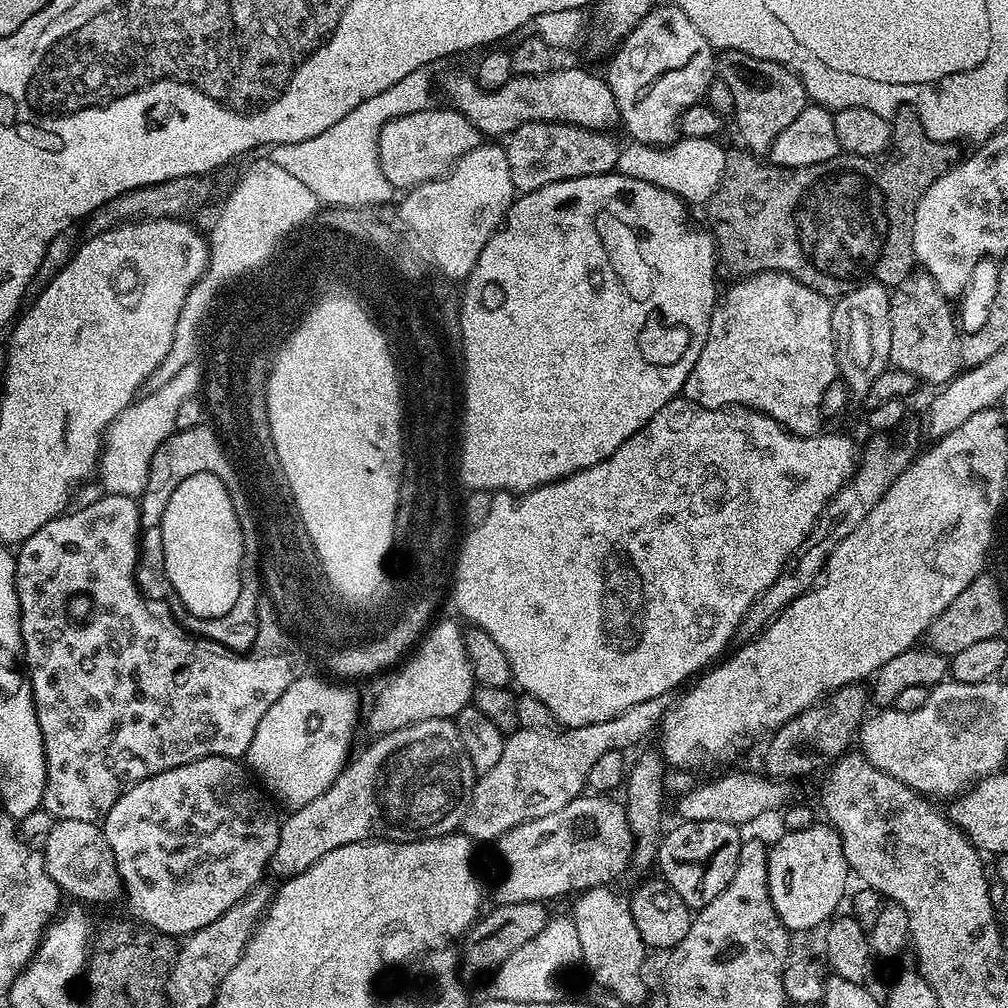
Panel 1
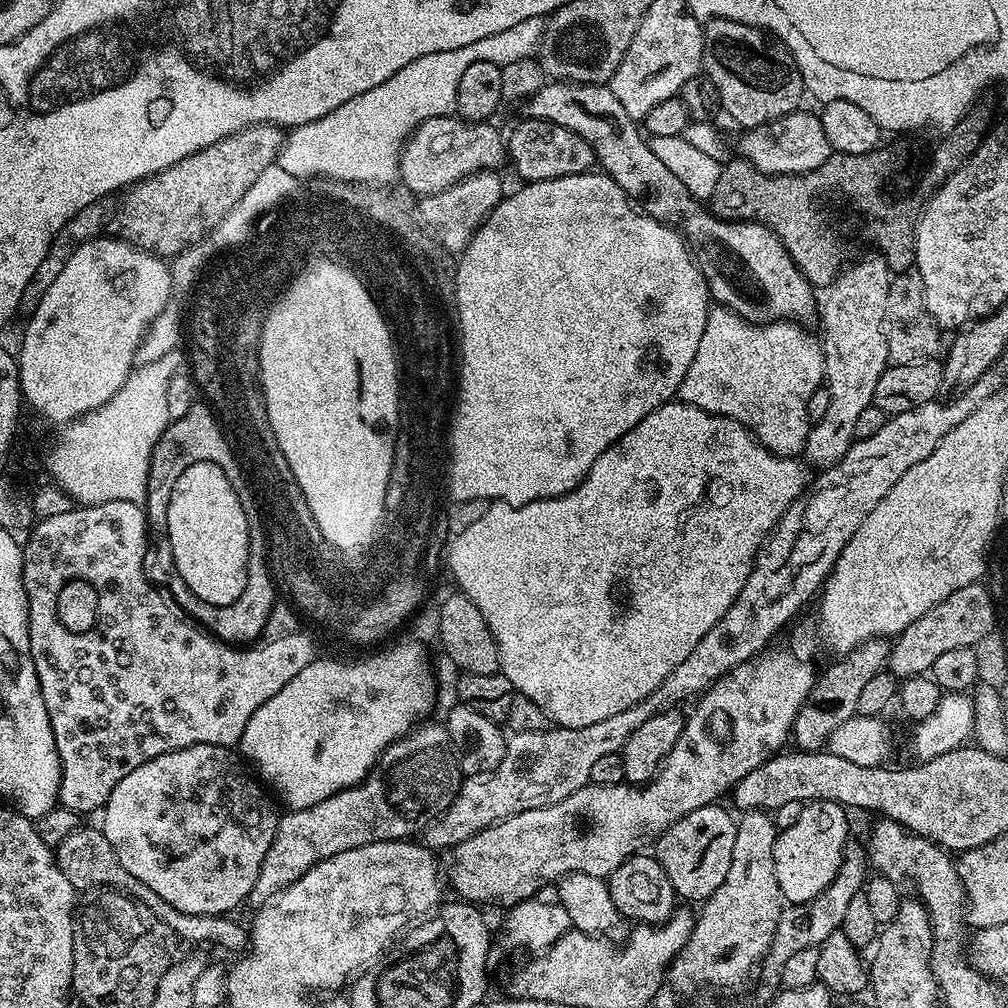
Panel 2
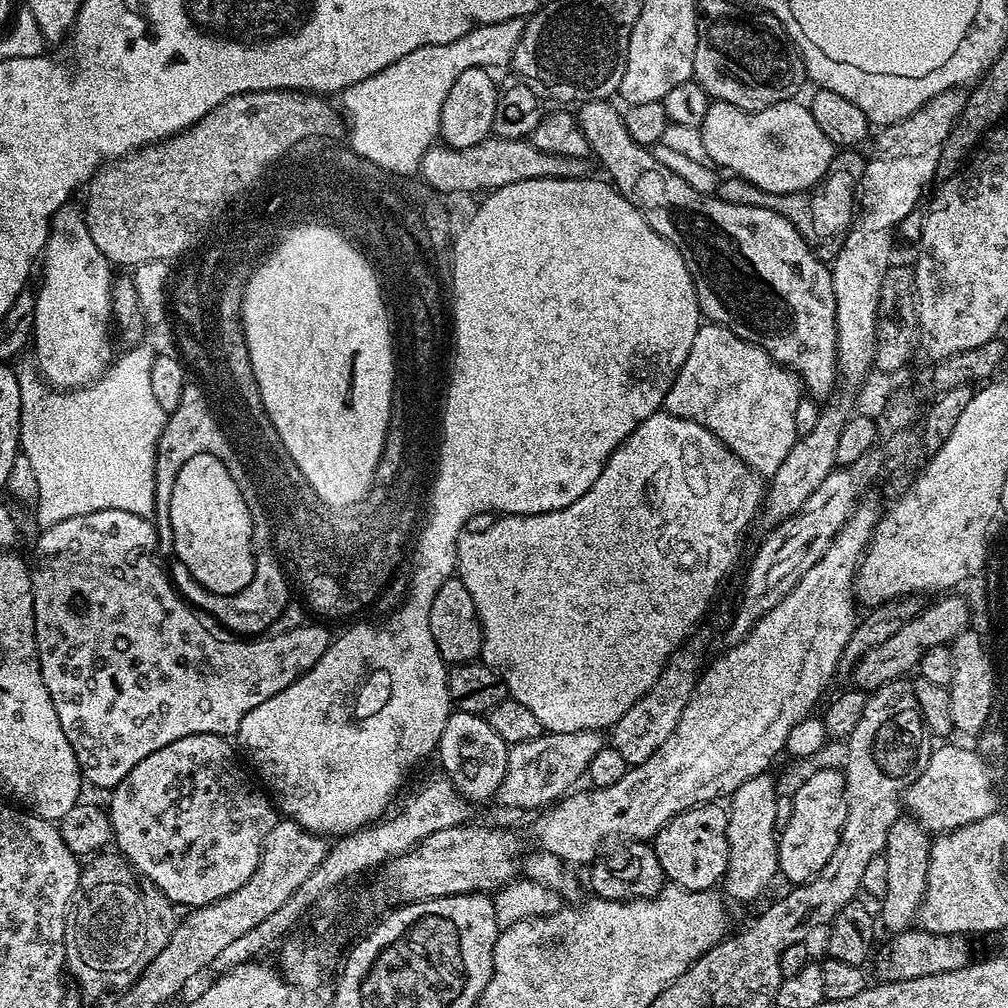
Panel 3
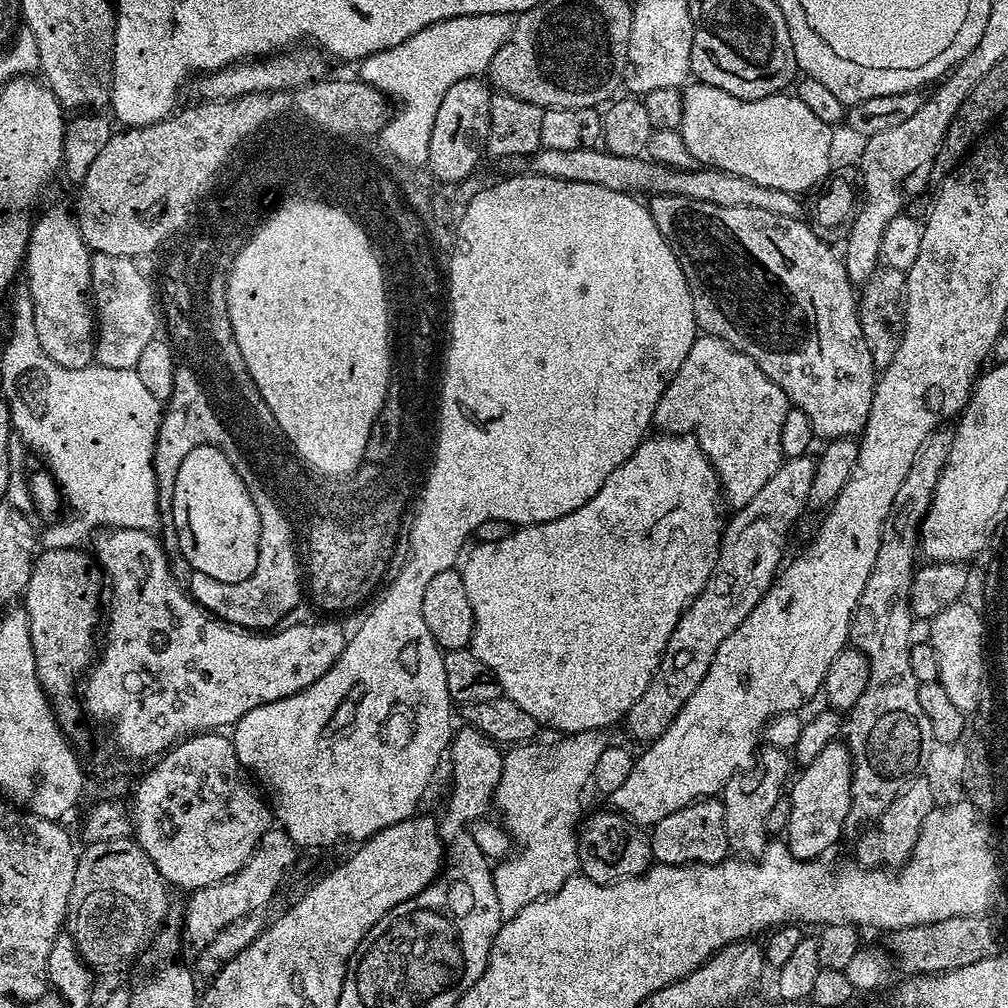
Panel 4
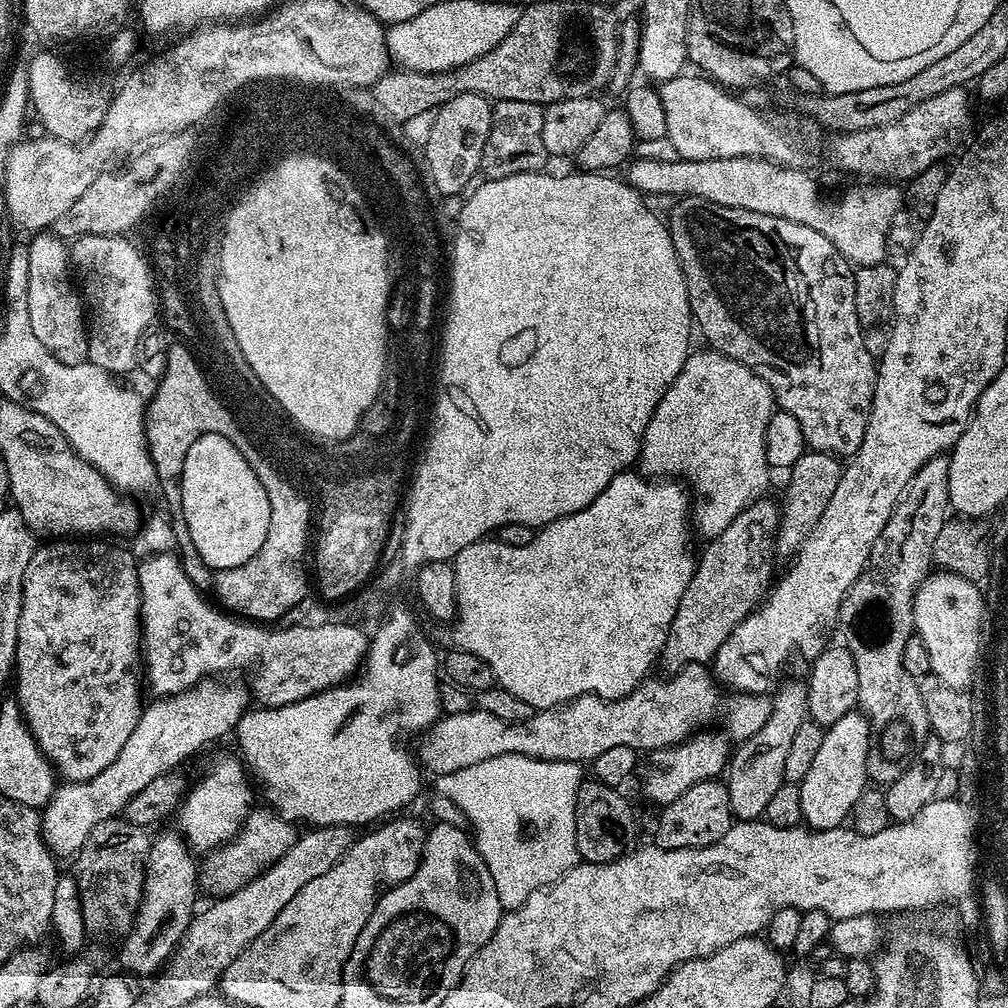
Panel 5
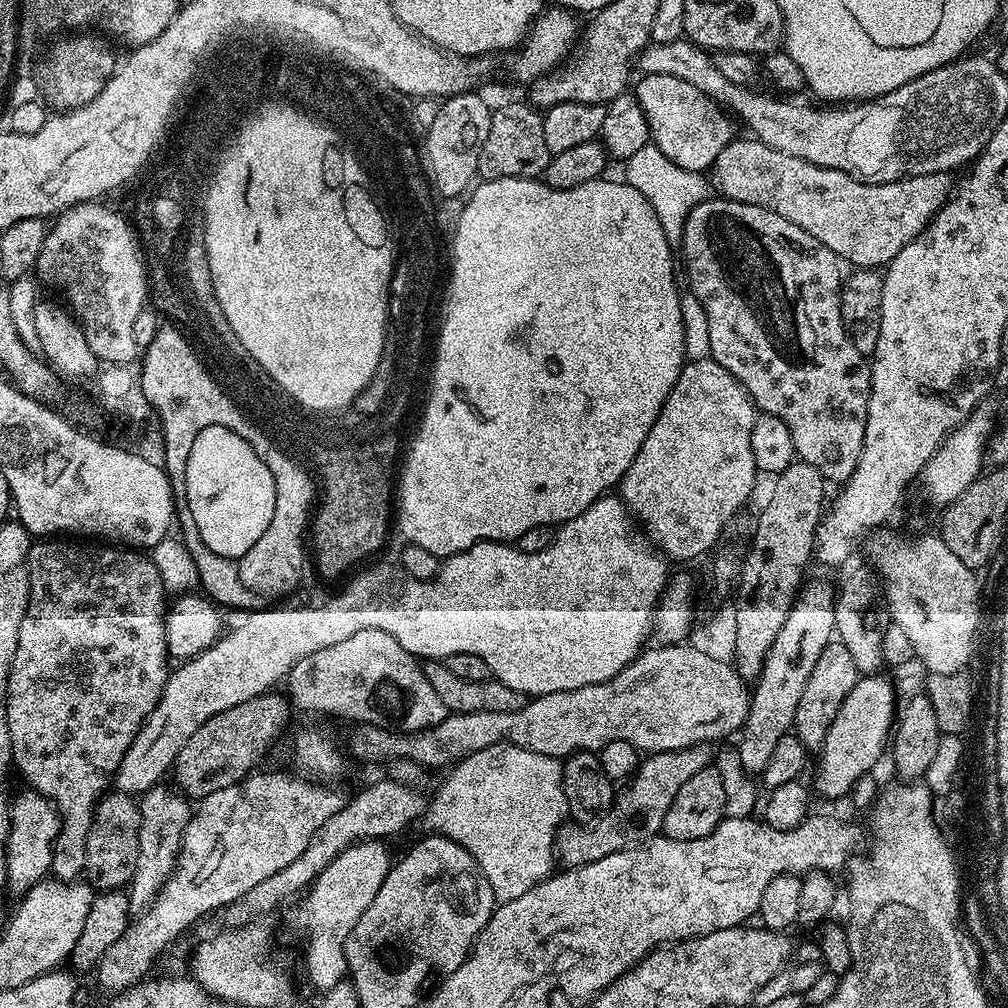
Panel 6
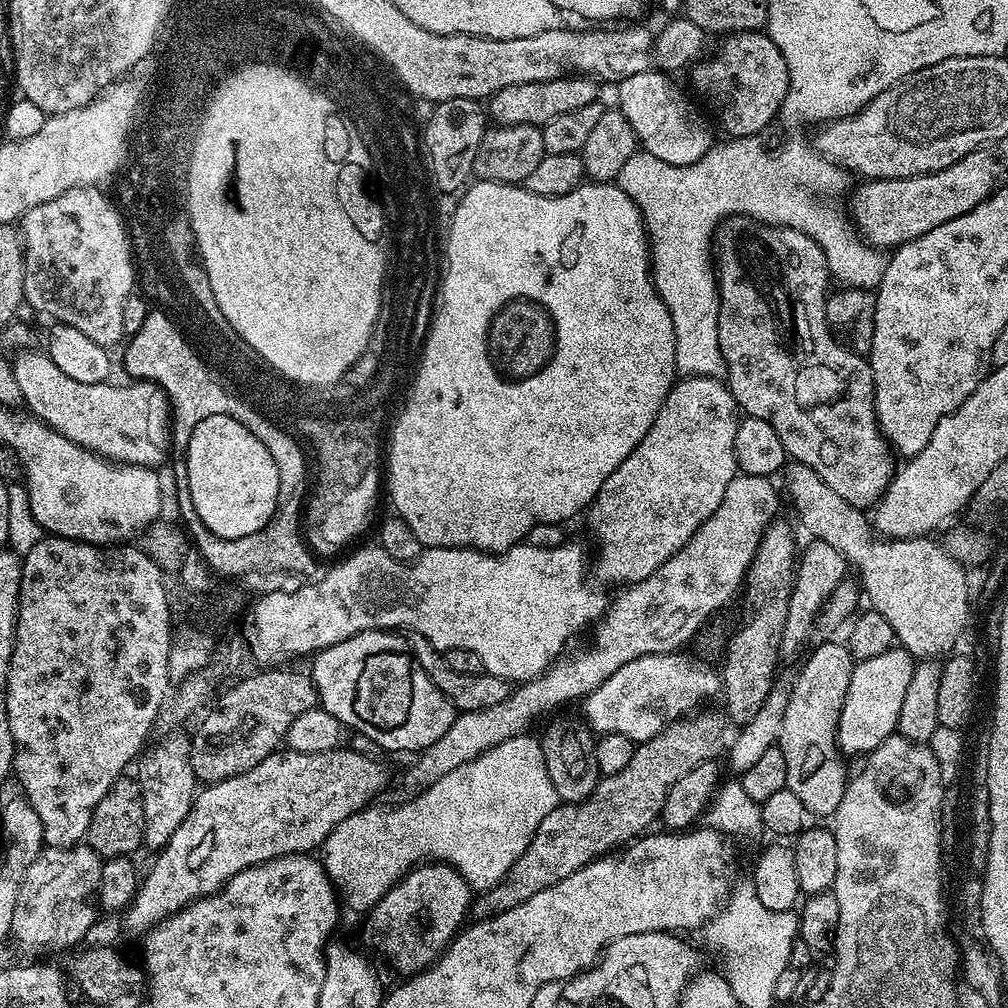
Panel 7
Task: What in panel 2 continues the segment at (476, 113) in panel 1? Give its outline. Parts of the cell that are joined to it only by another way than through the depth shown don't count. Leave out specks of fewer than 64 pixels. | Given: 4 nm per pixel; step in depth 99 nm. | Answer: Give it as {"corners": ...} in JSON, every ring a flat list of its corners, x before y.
{"corners":[[545,82,542,90,538,90,538,94,534,94,529,100,523,101,522,109,523,115,534,120,549,120,558,126,566,126,566,130,570,130,574,134,578,134,592,149,596,155,596,164,602,169,603,175,610,177,614,182,618,182,618,186,627,194,628,199,635,202,648,215,661,220,664,224,671,224,673,228,677,229,684,238,684,243,688,245,693,260,696,261,698,270,702,274,702,278,708,287,708,295,721,308,729,308,734,314,741,316,743,320,748,320,752,324,775,324,777,320,787,320,789,322,808,322,808,320,817,315,818,312,818,296,815,296,814,285,804,277,802,270,794,262,794,258,787,252,786,246,780,241,779,237,775,235,764,224,758,224,754,221,744,220,724,220,718,217,711,211,708,206,705,206,699,199,696,199,694,194,690,192,682,184,682,182,674,176,671,170,666,167,665,163,659,159,654,151,651,150,649,141,646,139,645,133,642,131,641,125,637,121,630,118,630,114,626,114,626,110,622,107,622,102,618,102,618,98,614,98,611,87,603,84,569,84,567,82]]}

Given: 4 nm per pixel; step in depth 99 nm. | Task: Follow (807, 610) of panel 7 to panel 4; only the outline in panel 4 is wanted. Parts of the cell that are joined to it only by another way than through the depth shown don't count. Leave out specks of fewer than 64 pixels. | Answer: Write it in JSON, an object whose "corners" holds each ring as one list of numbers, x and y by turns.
{"corners":[[773,746,761,747,757,751,756,759,753,760,752,765,737,772,734,778,730,778,730,782,726,782,722,799,726,814,726,838,728,839,728,847,733,853,744,858,759,858,764,853,766,845,770,843,770,833,766,830,766,818,770,818,770,809,774,807,774,802,778,802,778,798,785,795,786,785,790,780,788,760,790,764,790,756,787,751]]}

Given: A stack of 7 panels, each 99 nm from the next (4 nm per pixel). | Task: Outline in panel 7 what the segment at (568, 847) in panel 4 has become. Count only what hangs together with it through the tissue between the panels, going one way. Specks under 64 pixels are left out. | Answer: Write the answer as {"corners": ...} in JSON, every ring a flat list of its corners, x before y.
{"corners":[[532,734,515,736,486,750,478,758,450,770,450,774,443,776,440,783,432,784,405,800,408,801,397,808,363,808,361,812,355,812,350,818,338,822,332,833,324,839,323,866,328,877,342,889,343,903,348,903,356,912,371,912,373,906,421,862,450,864,464,875,473,893,490,891,508,877,514,862,522,858,542,818,546,818,546,814,550,814,550,810,561,803,560,796,554,790,554,782,550,782,550,770,546,770,546,758,540,740,532,737]]}

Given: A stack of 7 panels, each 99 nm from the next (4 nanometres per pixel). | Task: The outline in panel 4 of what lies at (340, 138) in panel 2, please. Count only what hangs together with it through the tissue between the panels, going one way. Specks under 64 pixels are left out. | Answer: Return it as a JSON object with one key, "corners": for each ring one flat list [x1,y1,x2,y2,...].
{"corners":[[470,14,439,20,426,26,426,30,418,30,418,34,406,38,406,42,398,42,398,46,390,46,390,50,375,52,359,61,358,76,366,76,373,83,380,84,384,95,393,101,400,100,400,109,391,113,392,126,385,132,385,140,388,140,392,151,397,153,396,158,410,165,427,165,430,130,434,130,434,118,438,115,442,94,446,94,446,90,450,90,454,82,471,80,487,73,490,62,494,62,494,54,498,54,498,50,502,50,502,46,510,38,513,23,513,17,509,14]]}

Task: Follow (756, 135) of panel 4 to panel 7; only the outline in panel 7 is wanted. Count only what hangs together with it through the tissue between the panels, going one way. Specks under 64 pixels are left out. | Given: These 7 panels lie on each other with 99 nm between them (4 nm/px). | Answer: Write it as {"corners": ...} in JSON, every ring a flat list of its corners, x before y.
{"corners":[[659,70,633,74,615,85,615,103,626,114,626,122,630,122,630,130,634,130,637,145,643,151,662,158,662,162,670,162,670,166,690,166,712,149,714,137,705,113,672,80,675,79,671,75]]}

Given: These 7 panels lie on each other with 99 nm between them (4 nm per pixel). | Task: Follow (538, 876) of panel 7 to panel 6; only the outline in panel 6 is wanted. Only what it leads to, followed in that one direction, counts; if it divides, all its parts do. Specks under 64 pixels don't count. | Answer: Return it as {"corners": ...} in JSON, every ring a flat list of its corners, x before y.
{"corners":[[695,744,689,748,683,748,677,752,653,752,645,755,641,759,634,775,619,789,618,795,613,799,611,808,599,813,591,822,571,822,565,823,556,834,556,847,554,856,560,860,565,869,580,868,583,864,598,862,598,858,606,858,606,854,621,852,627,848,638,846,642,842,652,840,661,835,660,827,666,818,666,810,670,810,670,802,674,802,674,794,682,790,682,785,698,770,709,767,714,760,714,752,708,744]]}

